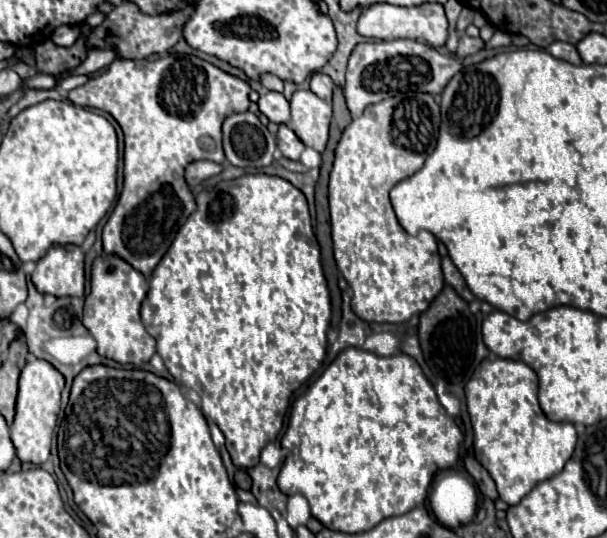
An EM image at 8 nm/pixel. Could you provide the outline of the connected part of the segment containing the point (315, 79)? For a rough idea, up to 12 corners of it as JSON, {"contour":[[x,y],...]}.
{"contour":[[316,71],[310,89],[320,99],[330,101],[334,81]]}

